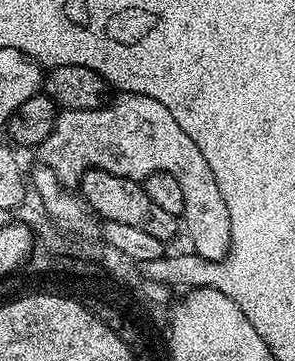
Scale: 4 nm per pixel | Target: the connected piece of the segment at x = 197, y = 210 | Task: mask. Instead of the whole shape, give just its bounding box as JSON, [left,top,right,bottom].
[38,92,230,261]

